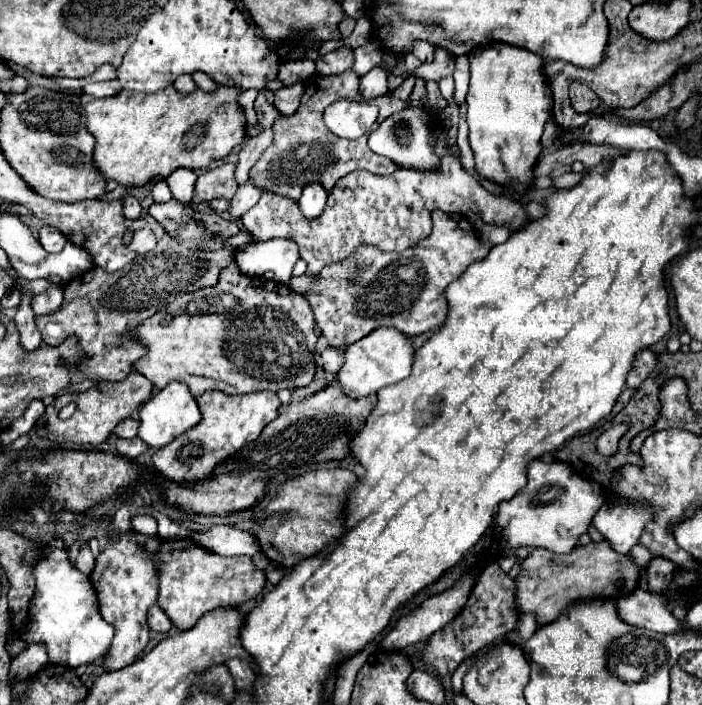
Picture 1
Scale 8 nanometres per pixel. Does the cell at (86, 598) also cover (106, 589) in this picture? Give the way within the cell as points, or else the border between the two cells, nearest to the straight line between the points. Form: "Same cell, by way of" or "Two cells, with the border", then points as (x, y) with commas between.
Two cells, with the border (89, 577), (97, 593), (101, 616), (105, 622), (111, 624), (114, 628), (111, 645), (102, 659)

